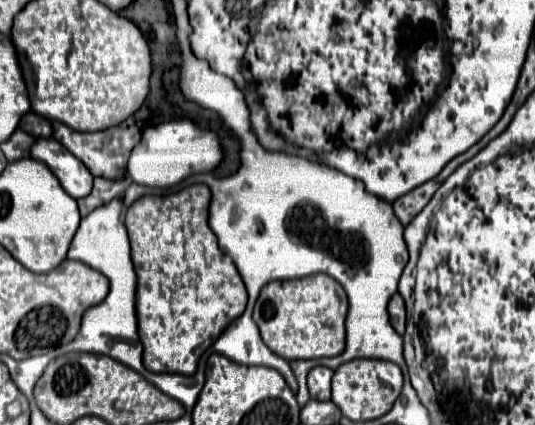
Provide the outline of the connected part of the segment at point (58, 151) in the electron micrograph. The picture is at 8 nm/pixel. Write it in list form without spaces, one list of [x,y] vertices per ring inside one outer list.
[[[39,138],[31,148],[31,156],[51,168],[51,172],[59,178],[61,186],[71,198],[79,200],[89,196],[93,188],[93,176],[89,174],[85,164],[81,164],[81,160],[77,160],[71,152],[65,152],[65,148],[61,148],[57,140]]]

